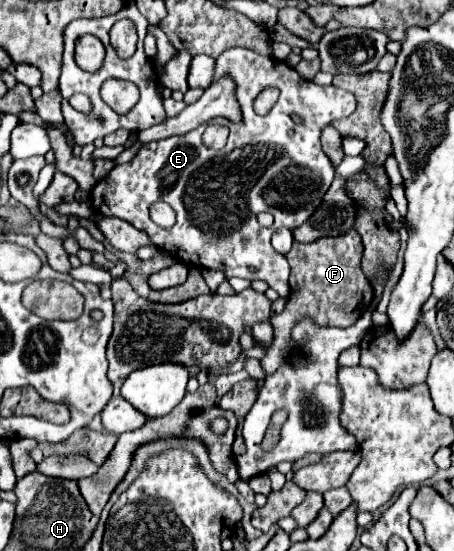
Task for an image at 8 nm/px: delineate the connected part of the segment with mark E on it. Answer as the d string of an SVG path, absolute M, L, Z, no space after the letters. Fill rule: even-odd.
M232 48L224 52L216 60L216 76L222 76L222 74L230 74L238 86L236 98L242 106L244 120L240 124L232 124L230 120L214 118L212 122L200 124L196 130L190 130L188 134L170 136L170 138L140 146L140 150L130 162L114 166L112 172L100 184L96 184L98 190L96 188L92 190L92 208L94 212L102 216L122 218L130 222L134 228L148 232L150 240L162 252L168 252L170 256L180 258L189 265L224 272L226 278L238 276L248 280L264 280L274 290L290 288L288 286L290 266L282 254L276 254L276 250L270 244L270 236L278 228L296 228L304 224L314 214L314 210L322 204L322 198L334 180L334 166L320 146L320 132L334 118L350 116L356 108L356 98L350 92L336 88L332 84L318 86L302 78L288 64L278 62L270 56L262 56L248 48ZM268 86L274 86L280 90L280 100L270 110L270 114L258 116L252 110L252 102ZM290 114L298 114L304 122L296 124L290 118ZM208 124L222 124L222 126L228 126L230 130L228 144L218 152L208 150L202 144L202 132L206 130ZM156 200L164 200L176 210L178 218L170 230L164 230L150 220L148 208ZM260 212L270 212L274 216L274 224L270 228L264 228L258 224L256 216Z

